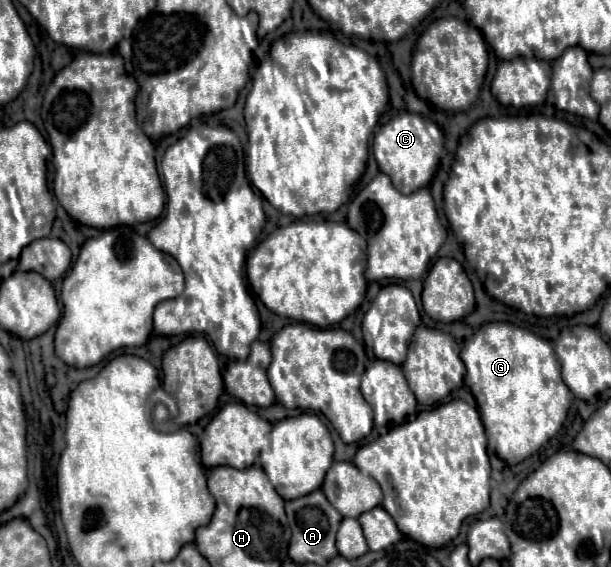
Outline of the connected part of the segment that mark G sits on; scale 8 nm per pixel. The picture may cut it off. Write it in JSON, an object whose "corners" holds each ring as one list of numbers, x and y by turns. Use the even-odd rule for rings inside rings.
{"corners":[[489,322,465,342,461,360,467,368,465,384,475,397,489,446,491,450,495,446,501,460,516,465,559,432,571,404,571,390,561,380,561,368,549,340,509,322]]}

